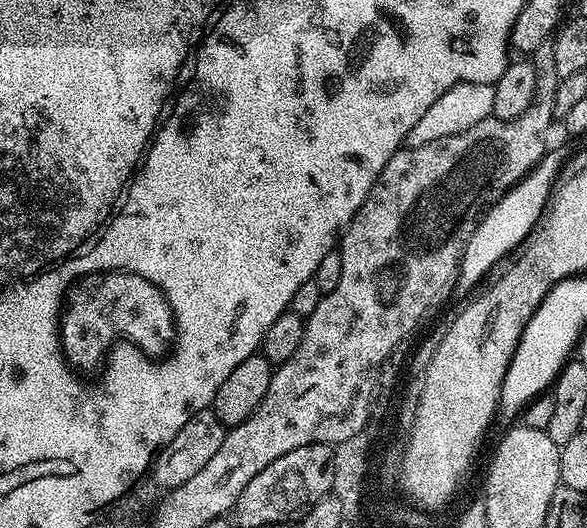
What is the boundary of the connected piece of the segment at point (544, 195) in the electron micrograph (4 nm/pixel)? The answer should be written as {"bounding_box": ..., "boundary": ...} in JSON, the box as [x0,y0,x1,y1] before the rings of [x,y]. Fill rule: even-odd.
{"bounding_box":[453,145,571,294],"boundary":[[[567,145],[550,148],[538,163],[503,195],[483,216],[477,229],[467,242],[463,251],[462,261],[453,283],[453,289],[461,294],[467,294],[486,275],[493,265],[512,254],[531,234],[540,222],[553,193],[553,178],[571,155]]]}

